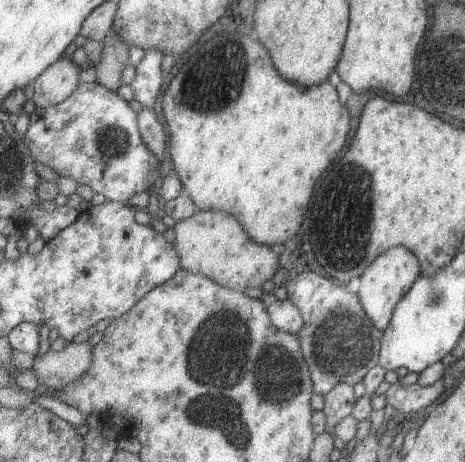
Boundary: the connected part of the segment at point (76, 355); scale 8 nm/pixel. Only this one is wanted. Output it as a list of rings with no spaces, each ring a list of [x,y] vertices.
[[[87,341],[81,344],[70,342],[60,352],[48,349],[45,353],[41,352],[35,356],[32,371],[40,385],[60,389],[60,387],[67,385],[69,382],[75,383],[84,373],[90,371],[93,356],[94,348],[89,347]]]

